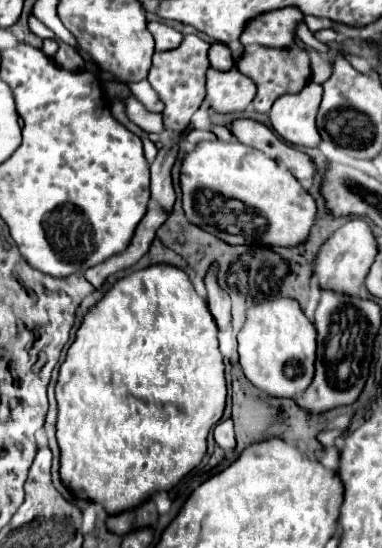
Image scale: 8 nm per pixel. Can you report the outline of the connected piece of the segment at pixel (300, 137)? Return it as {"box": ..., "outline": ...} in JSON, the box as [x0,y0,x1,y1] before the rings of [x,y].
{"box":[270,82,322,148],"outline":[[[308,82],[298,94],[280,96],[270,110],[270,124],[274,132],[278,132],[278,136],[282,136],[286,142],[294,146],[316,148],[320,142],[320,134],[316,130],[316,114],[318,114],[320,102],[322,102],[322,84],[316,84],[316,82]]]}

